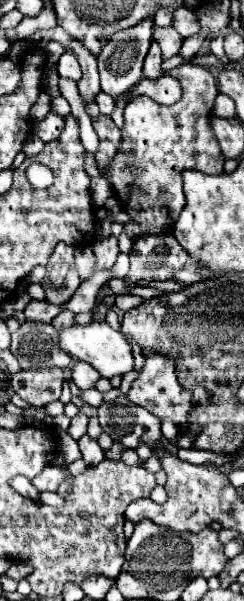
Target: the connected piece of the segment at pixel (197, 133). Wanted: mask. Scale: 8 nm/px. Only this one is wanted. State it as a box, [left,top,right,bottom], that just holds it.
[105,64,223,240]

